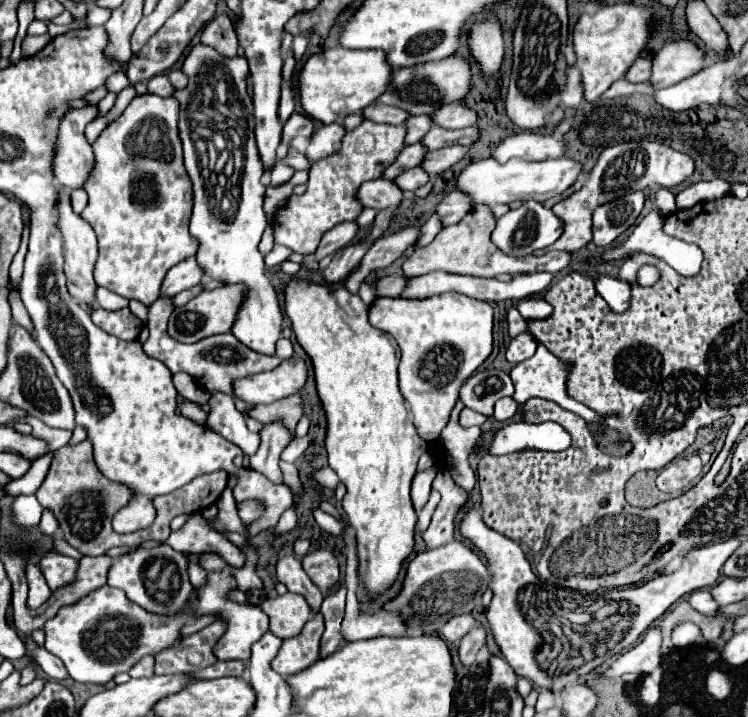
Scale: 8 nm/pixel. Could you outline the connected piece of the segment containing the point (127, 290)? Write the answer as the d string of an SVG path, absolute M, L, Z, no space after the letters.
M151 93L135 97L125 109L125 113L113 121L93 143L95 167L93 177L85 185L89 203L83 209L81 217L93 227L99 241L99 259L95 265L97 285L107 287L113 293L129 300L141 301L147 307L159 299L159 289L167 275L167 269L187 259L189 255L195 255L199 249L199 241L189 235L193 189L191 179L183 167L183 151L177 121L179 101L175 97L163 99Z

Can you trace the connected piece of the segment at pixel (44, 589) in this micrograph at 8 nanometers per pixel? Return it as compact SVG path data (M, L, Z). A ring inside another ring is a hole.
M29 563L29 567L27 567L27 583L29 588L27 605L29 609L37 609L51 597L51 589L47 587L47 581L43 579L43 573L39 571L39 565Z

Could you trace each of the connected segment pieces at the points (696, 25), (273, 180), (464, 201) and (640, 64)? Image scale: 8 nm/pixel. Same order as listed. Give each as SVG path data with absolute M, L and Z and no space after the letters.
M703 1L687 3L687 25L689 29L715 53L729 53L727 33L719 25L719 21L711 15Z
M275 163L275 165L277 165L277 167L273 167L273 169L269 171L269 183L271 183L271 185L287 183L287 181L293 177L295 169L289 167L289 165L283 165L283 163Z
M451 191L445 195L445 199L437 205L437 213L441 215L443 225L453 225L459 223L469 211L473 209L473 203L463 195L461 191Z
M645 57L637 59L635 65L625 75L625 79L629 79L631 83L643 83L643 81L649 81L649 77L651 77L651 59L645 59Z

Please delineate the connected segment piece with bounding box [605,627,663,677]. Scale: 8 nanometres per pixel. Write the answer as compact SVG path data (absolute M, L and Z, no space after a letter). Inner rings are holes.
M649 627L641 641L623 653L607 671L607 677L621 677L625 673L637 673L637 675L651 675L655 671L661 671L661 641L663 633L661 627Z

